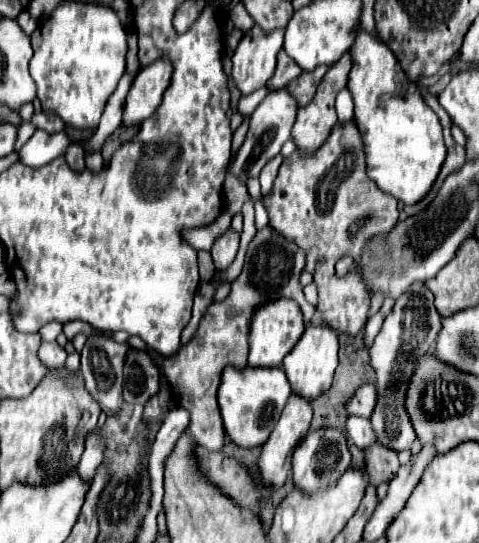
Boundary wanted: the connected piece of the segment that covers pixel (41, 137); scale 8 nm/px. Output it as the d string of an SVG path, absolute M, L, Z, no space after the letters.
M36 130L36 134L24 144L24 150L20 150L20 162L32 168L40 168L48 164L48 134L42 130Z

